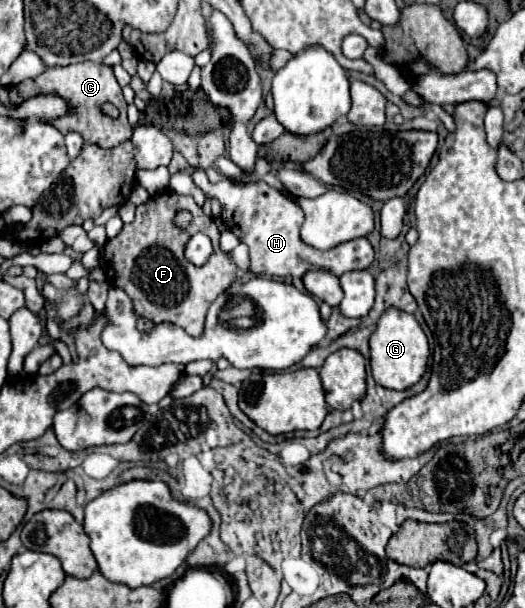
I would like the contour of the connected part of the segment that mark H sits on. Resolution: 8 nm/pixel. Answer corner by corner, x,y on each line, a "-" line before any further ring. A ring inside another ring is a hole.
193,169
191,179
207,197
217,197
221,201
221,219
237,235
237,239
249,247
251,271
255,275
301,279
305,273
309,273
309,269
325,269
333,275
343,275
347,271
367,269
375,259
375,251
367,237
345,241
329,251
319,251
311,245
305,245
299,235
301,223
305,219
301,207
291,197
269,187
263,181
257,181
253,185
237,185
229,179
211,183
203,169

